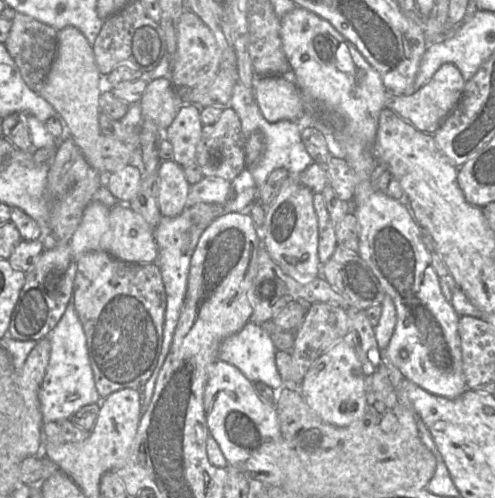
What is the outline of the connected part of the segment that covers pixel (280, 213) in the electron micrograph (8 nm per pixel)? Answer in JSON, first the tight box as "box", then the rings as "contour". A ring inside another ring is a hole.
{"box":[260,175,321,283],"contour":[[[290,175],[281,185],[276,198],[265,209],[265,223],[260,228],[262,247],[282,271],[299,283],[307,283],[321,275],[318,258],[318,217],[313,205],[314,193],[297,176]]]}

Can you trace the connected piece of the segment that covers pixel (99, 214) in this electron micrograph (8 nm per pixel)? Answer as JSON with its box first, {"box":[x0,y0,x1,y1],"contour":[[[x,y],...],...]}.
{"box":[70,201,112,260],"contour":[[[92,201],[85,208],[70,241],[70,249],[77,260],[89,251],[109,252],[112,242],[109,215],[110,208],[99,201]]]}

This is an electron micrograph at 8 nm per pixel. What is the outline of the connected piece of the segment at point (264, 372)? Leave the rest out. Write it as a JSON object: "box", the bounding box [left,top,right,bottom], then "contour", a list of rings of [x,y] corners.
{"box":[218,321,284,390],"contour":[[[248,321],[237,333],[225,338],[218,349],[218,360],[227,362],[238,368],[252,383],[263,382],[274,390],[281,389],[284,382],[277,370],[274,346],[269,332],[263,326]]]}

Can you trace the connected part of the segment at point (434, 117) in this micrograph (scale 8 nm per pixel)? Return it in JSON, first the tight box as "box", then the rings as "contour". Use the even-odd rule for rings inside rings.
{"box":[386,63,466,133],"contour":[[[444,63],[431,80],[414,93],[393,94],[387,90],[386,107],[409,120],[419,131],[433,133],[460,100],[466,81],[459,69],[452,63]]]}

